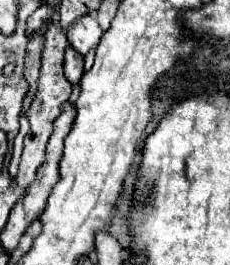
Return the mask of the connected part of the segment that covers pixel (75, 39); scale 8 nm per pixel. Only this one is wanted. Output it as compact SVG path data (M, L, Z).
M85 16L85 18L77 20L67 34L69 44L83 56L87 56L91 50L95 50L99 46L101 36L103 36L103 28L99 26L95 16Z

